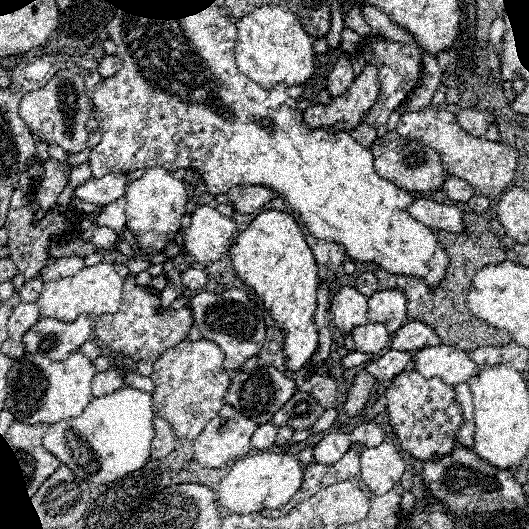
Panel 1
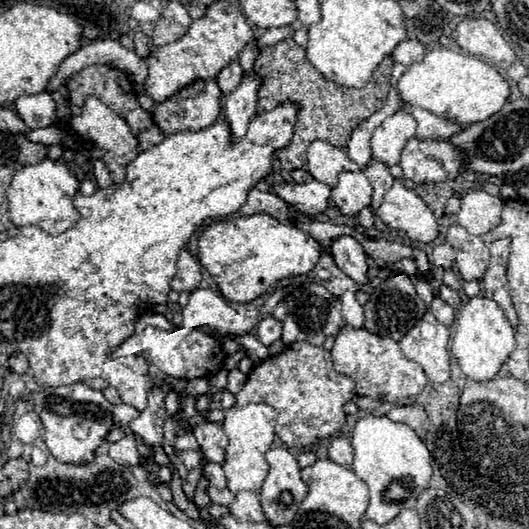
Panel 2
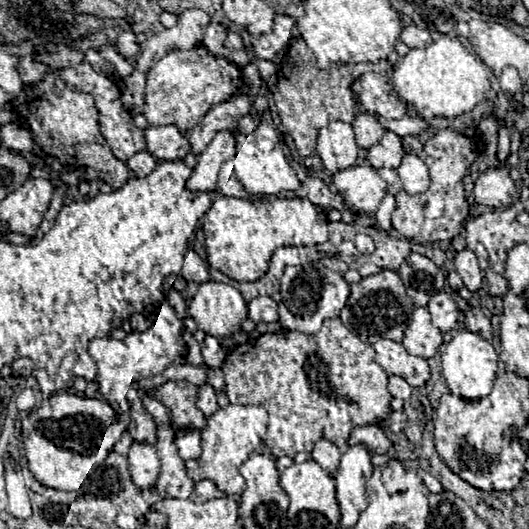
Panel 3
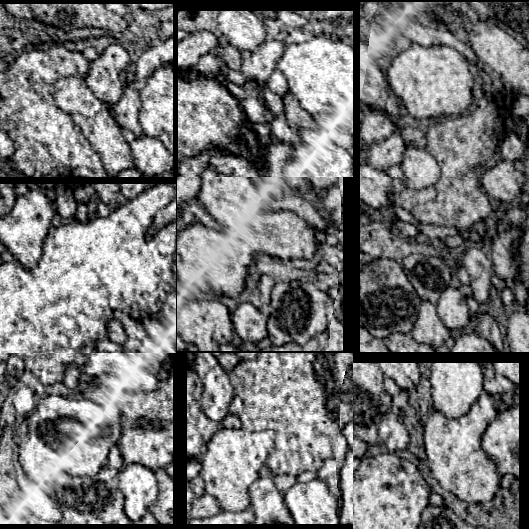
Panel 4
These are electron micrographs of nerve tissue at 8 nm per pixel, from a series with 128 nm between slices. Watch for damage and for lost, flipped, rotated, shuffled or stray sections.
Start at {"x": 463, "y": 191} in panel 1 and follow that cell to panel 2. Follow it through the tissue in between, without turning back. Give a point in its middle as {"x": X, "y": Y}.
{"x": 230, "y": 78}

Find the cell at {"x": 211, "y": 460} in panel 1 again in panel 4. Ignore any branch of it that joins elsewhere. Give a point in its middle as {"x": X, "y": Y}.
{"x": 429, "y": 329}

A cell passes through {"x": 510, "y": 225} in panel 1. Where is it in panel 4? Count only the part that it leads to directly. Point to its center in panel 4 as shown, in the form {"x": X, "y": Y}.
{"x": 245, "y": 31}

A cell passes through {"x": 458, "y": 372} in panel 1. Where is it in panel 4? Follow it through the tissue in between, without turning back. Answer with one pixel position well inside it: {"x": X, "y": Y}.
{"x": 387, "y": 153}

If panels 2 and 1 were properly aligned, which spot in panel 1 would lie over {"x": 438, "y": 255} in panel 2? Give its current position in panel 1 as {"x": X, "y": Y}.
{"x": 329, "y": 438}

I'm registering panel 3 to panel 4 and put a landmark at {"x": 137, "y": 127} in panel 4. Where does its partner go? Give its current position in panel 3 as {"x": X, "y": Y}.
{"x": 142, "y": 116}

